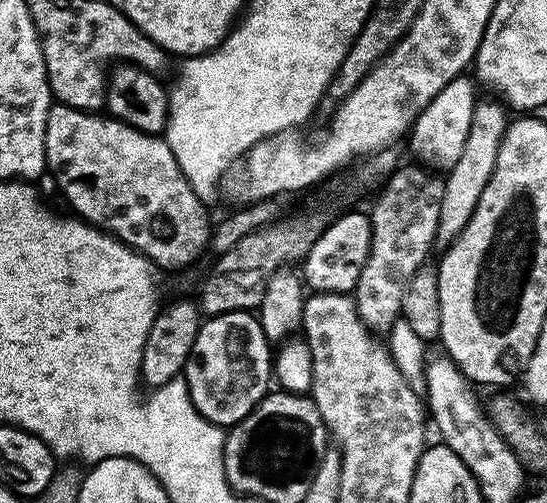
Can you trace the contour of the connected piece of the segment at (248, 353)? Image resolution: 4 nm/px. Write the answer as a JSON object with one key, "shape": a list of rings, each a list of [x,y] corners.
{"shape":[[[250,311],[204,319],[187,359],[185,379],[192,406],[210,424],[230,426],[246,418],[267,395],[267,383],[273,380],[273,348],[258,319]]]}

